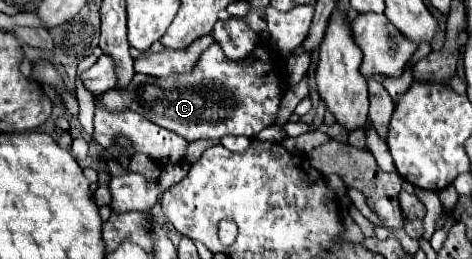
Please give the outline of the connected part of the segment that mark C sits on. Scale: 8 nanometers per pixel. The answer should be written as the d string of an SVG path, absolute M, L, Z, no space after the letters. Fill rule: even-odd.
M219 43L199 55L195 67L187 73L151 77L135 73L127 89L111 89L103 93L101 103L109 111L131 109L151 119L163 129L181 135L187 141L221 139L223 135L253 137L261 129L275 125L283 89L281 75L275 71L275 53L267 47L255 47L245 59L229 59Z

